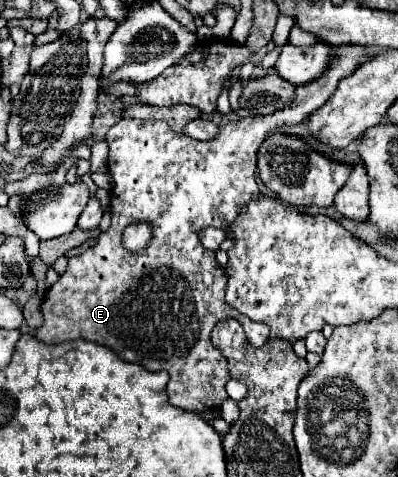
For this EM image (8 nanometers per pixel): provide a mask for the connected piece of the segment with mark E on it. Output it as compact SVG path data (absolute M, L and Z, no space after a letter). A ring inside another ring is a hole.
M332 47L332 51L336 51L336 63L332 63L332 67L328 67L328 71L324 71L316 83L296 87L296 99L292 99L288 107L272 115L254 115L230 121L212 141L196 141L184 133L174 133L164 121L120 119L116 125L112 125L106 133L106 143L110 147L108 171L114 179L114 189L110 195L112 225L108 231L98 235L94 247L68 259L70 265L66 273L48 289L42 301L40 311L44 323L34 329L34 337L48 345L76 339L100 343L116 351L116 355L120 355L124 361L138 361L148 371L166 371L170 375L168 399L174 407L196 413L220 409L228 399L224 387L230 373L224 355L210 341L214 325L218 321L236 319L244 327L246 339L252 347L264 345L270 339L270 331L268 325L256 323L234 307L228 307L224 301L226 273L216 265L214 251L200 247L198 231L204 227L226 229L236 219L240 209L260 193L256 185L256 151L272 131L304 121L310 113L324 105L326 99L330 99L340 79L378 55L378 51L372 47ZM132 223L148 223L152 227L152 243L138 253L130 253L122 245L122 233Z

